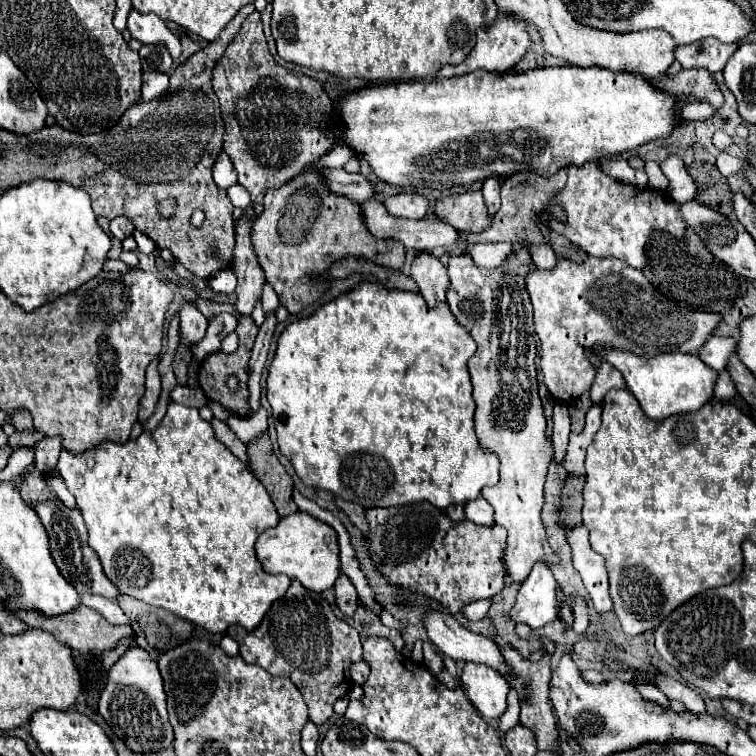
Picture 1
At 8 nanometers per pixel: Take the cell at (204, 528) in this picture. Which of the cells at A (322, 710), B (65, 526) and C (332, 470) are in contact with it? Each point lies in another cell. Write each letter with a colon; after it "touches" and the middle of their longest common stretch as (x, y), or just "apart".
A: touches (263, 616)
B: touches (96, 553)
C: apart

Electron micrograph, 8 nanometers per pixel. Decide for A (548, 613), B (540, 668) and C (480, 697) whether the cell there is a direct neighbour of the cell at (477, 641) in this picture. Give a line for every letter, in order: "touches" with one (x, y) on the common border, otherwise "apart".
A: apart
B: touches (508, 662)
C: touches (492, 668)

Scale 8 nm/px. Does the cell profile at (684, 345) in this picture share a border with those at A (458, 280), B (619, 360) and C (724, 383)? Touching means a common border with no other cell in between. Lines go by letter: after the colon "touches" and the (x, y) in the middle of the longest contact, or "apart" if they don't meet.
A: touches (530, 301)
B: touches (654, 355)
C: apart

